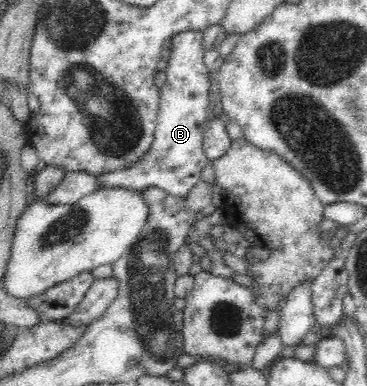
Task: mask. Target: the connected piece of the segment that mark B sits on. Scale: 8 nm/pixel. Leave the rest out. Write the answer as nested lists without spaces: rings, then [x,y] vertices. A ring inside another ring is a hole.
[[[189,29],[169,39],[167,48],[171,54],[164,69],[165,83],[159,88],[160,106],[153,143],[149,151],[131,167],[98,174],[101,188],[143,190],[154,186],[175,197],[185,198],[200,181],[200,173],[208,164],[202,141],[210,89],[210,74],[204,64],[203,32]]]

